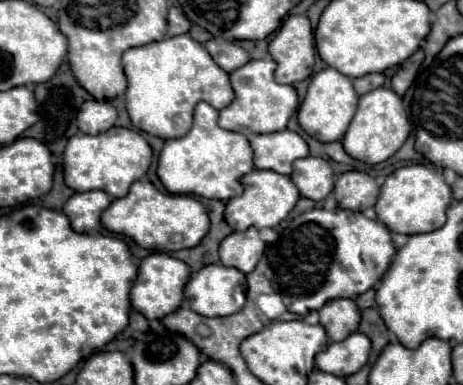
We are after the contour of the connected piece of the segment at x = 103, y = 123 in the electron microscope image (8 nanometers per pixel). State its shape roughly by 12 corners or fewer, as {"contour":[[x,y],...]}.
{"contour":[[85,101],[77,113],[83,133],[103,133],[117,121],[105,101]]}

